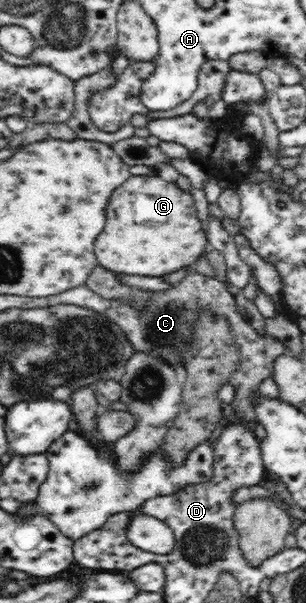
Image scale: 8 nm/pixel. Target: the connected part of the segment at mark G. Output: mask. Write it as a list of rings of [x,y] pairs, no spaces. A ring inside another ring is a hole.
[[[155,174],[132,175],[110,197],[106,227],[94,243],[100,265],[116,274],[148,277],[162,277],[186,267],[193,269],[208,241],[192,197]]]

